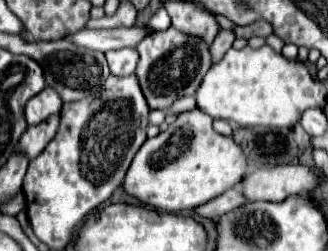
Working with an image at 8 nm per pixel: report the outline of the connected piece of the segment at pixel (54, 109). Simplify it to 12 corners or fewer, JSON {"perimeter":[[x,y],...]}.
{"perimeter":[[44,88],[26,104],[26,122],[40,124],[58,114],[62,100]]}

